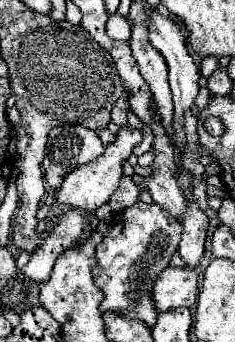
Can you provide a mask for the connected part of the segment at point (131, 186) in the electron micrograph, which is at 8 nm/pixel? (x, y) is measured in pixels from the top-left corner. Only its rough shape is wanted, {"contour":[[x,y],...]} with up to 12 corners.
{"contour":[[122,177],[109,200],[118,214],[138,202],[140,189],[129,177]]}

